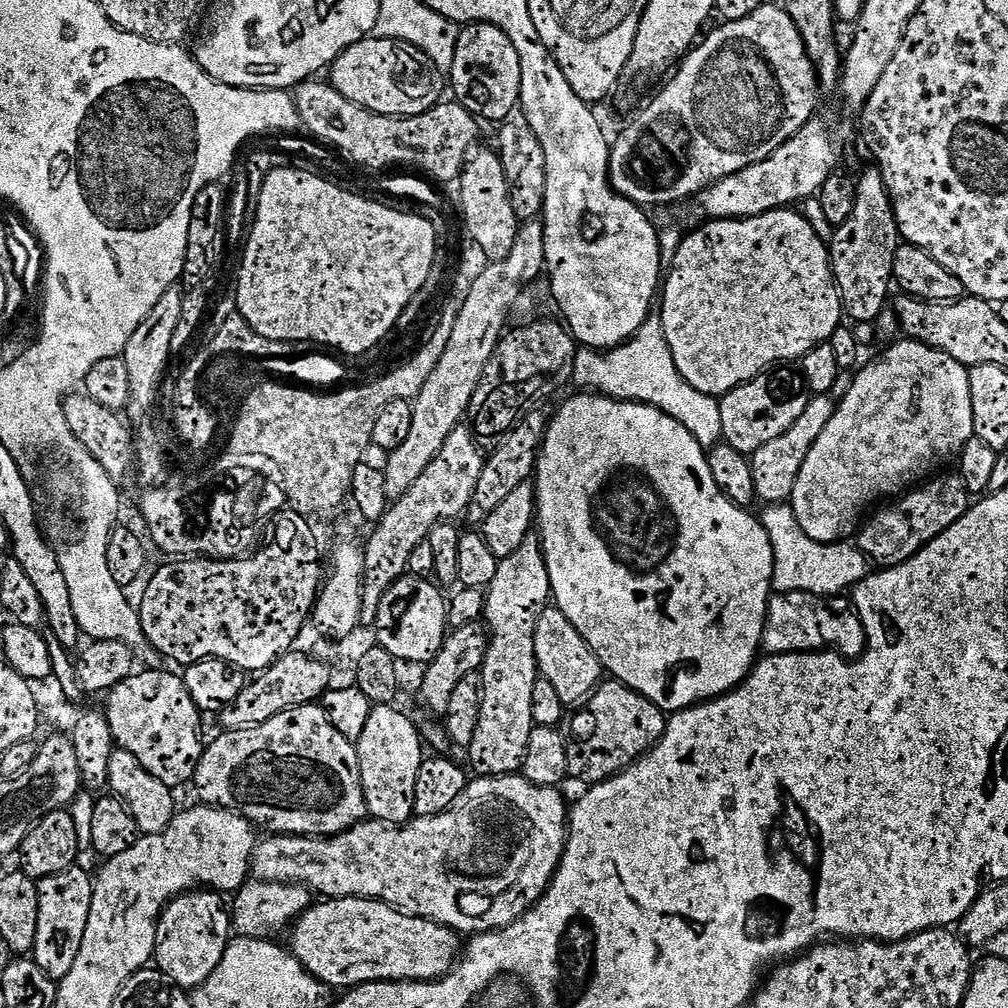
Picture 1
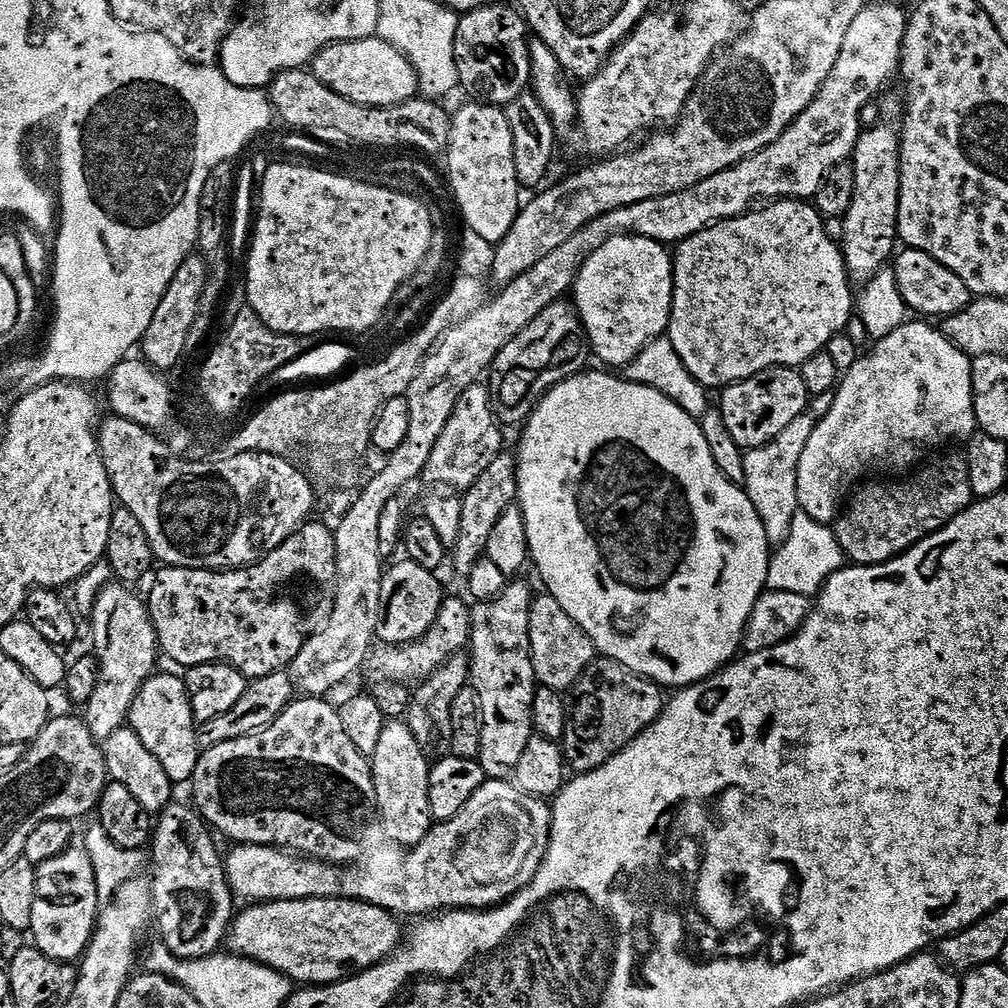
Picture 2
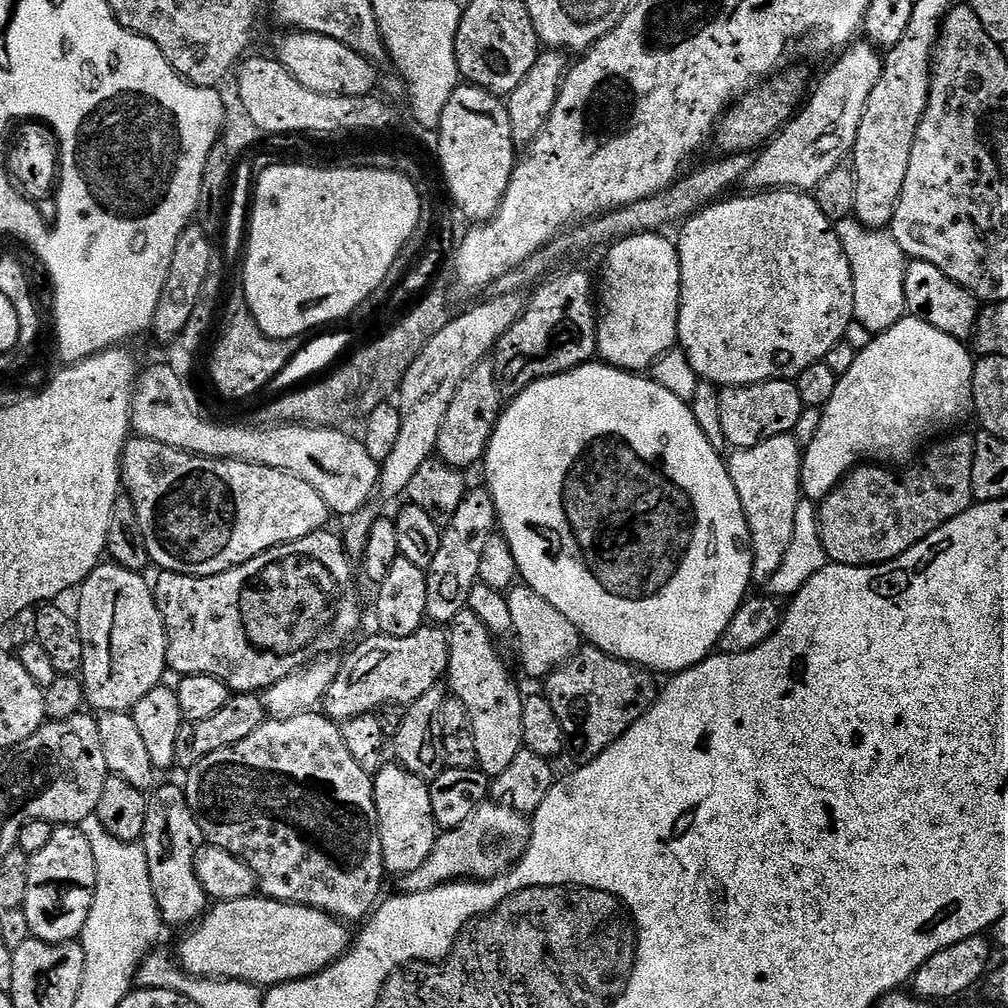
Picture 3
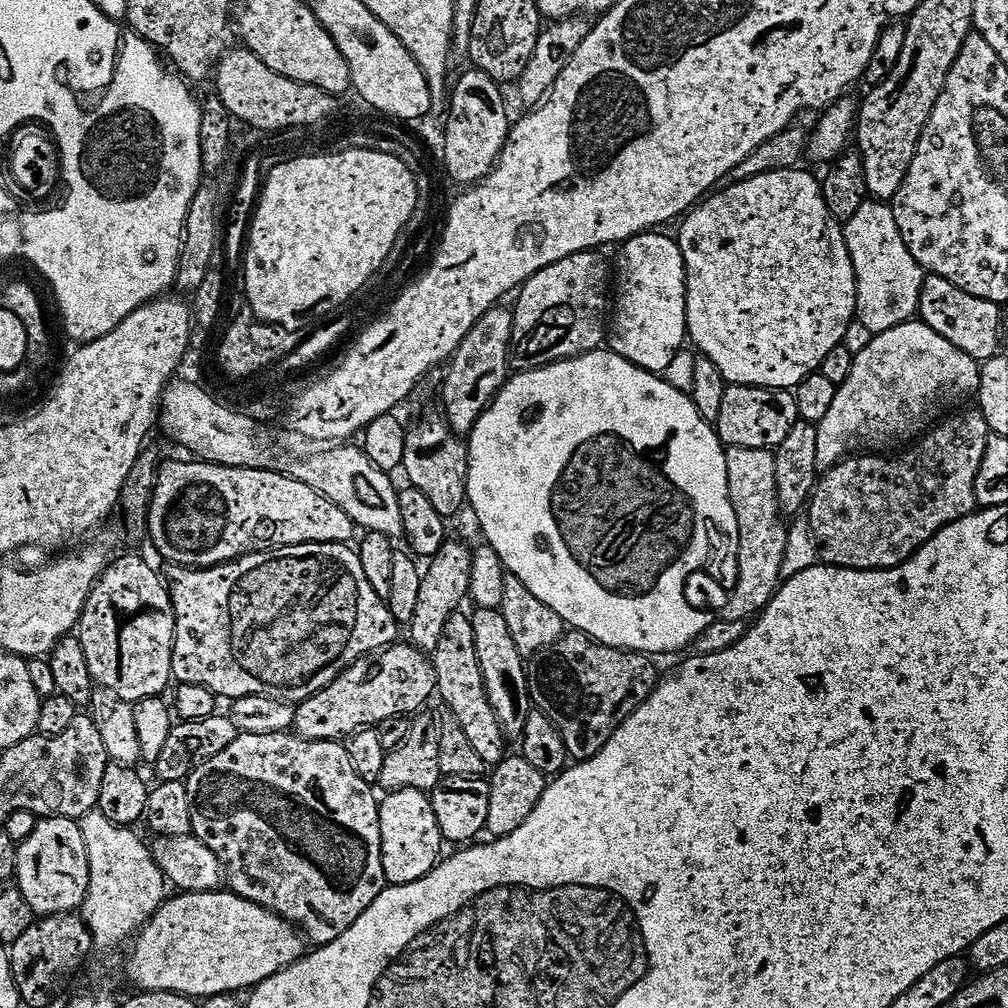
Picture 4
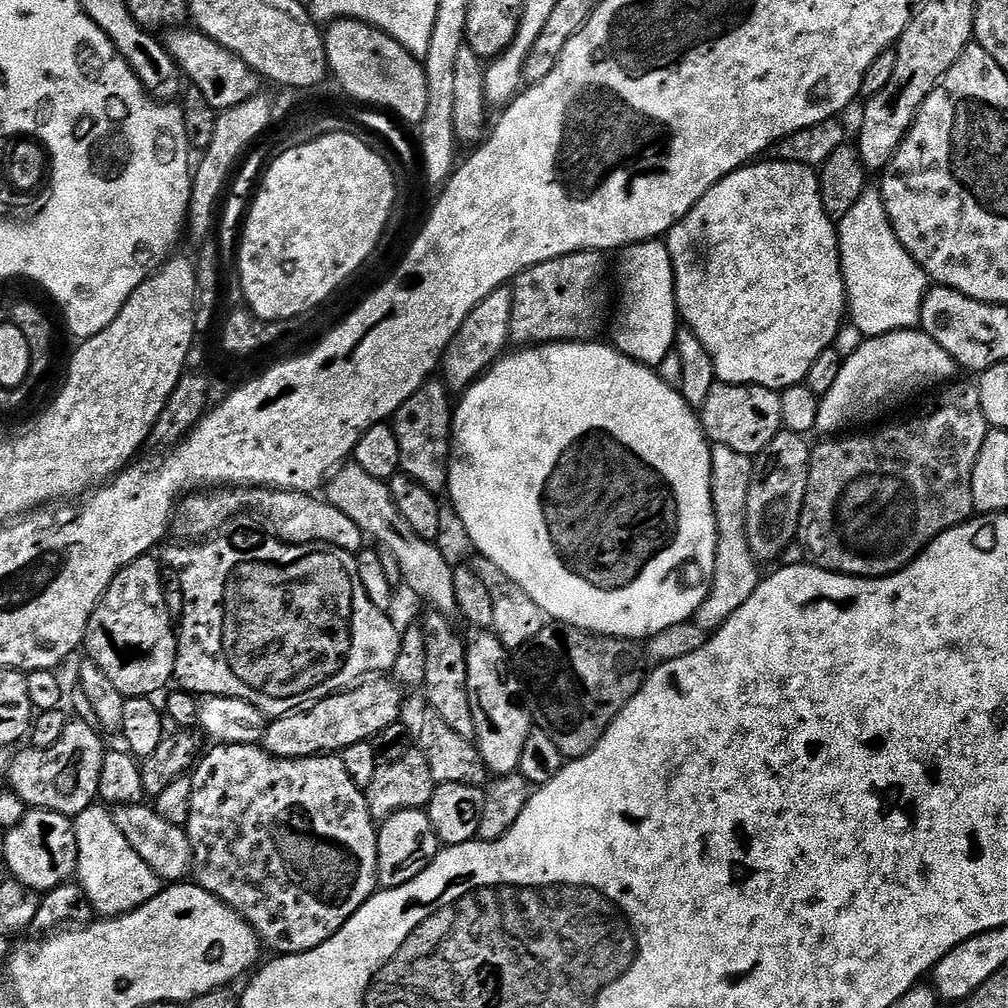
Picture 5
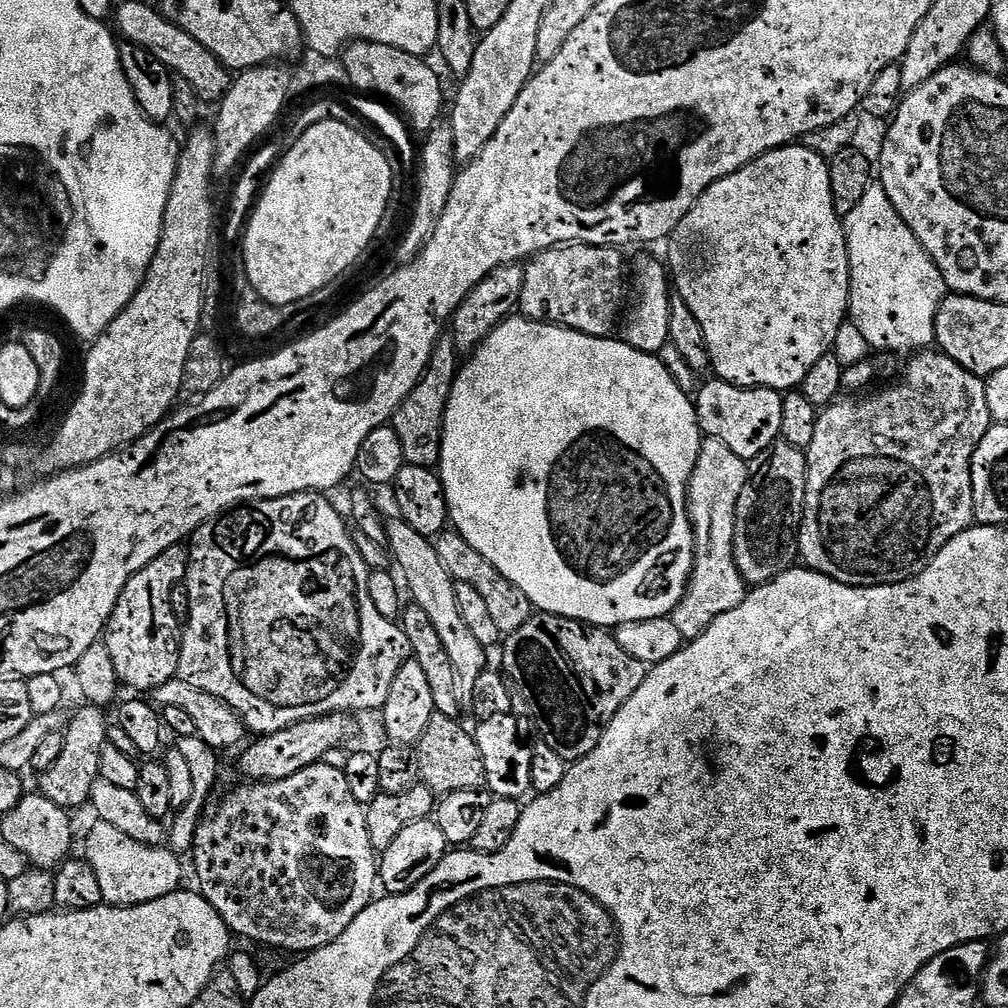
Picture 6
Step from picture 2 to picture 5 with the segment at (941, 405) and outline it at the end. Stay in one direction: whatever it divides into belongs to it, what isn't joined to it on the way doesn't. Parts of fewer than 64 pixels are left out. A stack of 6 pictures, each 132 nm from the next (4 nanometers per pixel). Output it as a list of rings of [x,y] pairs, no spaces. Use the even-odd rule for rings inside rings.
[[[906,328],[902,332],[867,337],[858,350],[845,359],[834,386],[830,386],[825,396],[820,397],[816,428],[828,432],[824,434],[836,434],[847,424],[872,420],[898,407],[903,400],[910,399],[923,388],[932,388],[943,380],[951,381],[955,372],[958,372],[956,361],[922,330]]]

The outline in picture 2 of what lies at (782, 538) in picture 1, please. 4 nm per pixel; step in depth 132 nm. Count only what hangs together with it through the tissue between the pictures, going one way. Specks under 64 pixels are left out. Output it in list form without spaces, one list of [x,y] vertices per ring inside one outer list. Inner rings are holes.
[[[797,512],[792,519],[790,534],[775,549],[768,561],[767,587],[774,592],[802,594],[812,598],[824,587],[824,583],[842,567],[846,557],[836,540],[835,531],[829,525],[814,522],[805,512]]]

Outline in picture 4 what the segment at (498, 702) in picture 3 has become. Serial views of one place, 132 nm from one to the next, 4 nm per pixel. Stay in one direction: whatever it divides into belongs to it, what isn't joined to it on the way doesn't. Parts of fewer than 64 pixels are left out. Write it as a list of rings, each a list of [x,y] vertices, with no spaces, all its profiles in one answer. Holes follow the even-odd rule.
[[[457,614],[451,616],[446,622],[442,638],[438,646],[431,652],[432,671],[436,676],[436,692],[444,699],[444,704],[449,708],[460,729],[470,738],[470,746],[478,750],[484,759],[485,765],[495,766],[505,759],[505,737],[496,721],[496,715],[488,705],[488,698],[484,694],[484,679],[480,674],[476,658],[476,647],[471,619],[467,615]]]

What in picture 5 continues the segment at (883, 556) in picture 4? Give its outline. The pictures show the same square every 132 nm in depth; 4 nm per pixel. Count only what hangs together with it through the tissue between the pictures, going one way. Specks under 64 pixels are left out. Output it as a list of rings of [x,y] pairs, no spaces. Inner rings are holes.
[[[953,383],[948,393],[940,400],[940,405],[933,412],[912,420],[909,424],[896,424],[893,428],[884,428],[873,436],[852,436],[849,440],[836,440],[840,438],[828,438],[825,444],[815,445],[812,448],[812,465],[808,467],[808,489],[804,499],[804,509],[800,515],[800,532],[802,540],[804,536],[804,548],[808,551],[807,559],[818,568],[824,568],[828,572],[841,572],[844,576],[891,576],[894,572],[912,563],[935,536],[941,536],[947,528],[954,528],[963,524],[973,515],[972,506],[972,471],[976,465],[978,454],[982,450],[984,440],[988,437],[990,425],[984,417],[982,410],[982,398],[980,389],[975,383]]]

